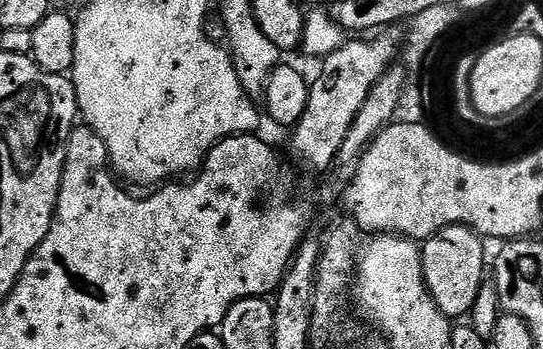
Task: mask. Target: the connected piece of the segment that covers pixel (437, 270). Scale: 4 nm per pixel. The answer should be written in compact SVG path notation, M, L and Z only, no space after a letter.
M448 226L438 234L424 239L421 246L423 280L431 300L450 320L461 320L472 315L473 305L479 296L479 288L487 281L487 262L485 266L485 246L480 234L472 226Z

